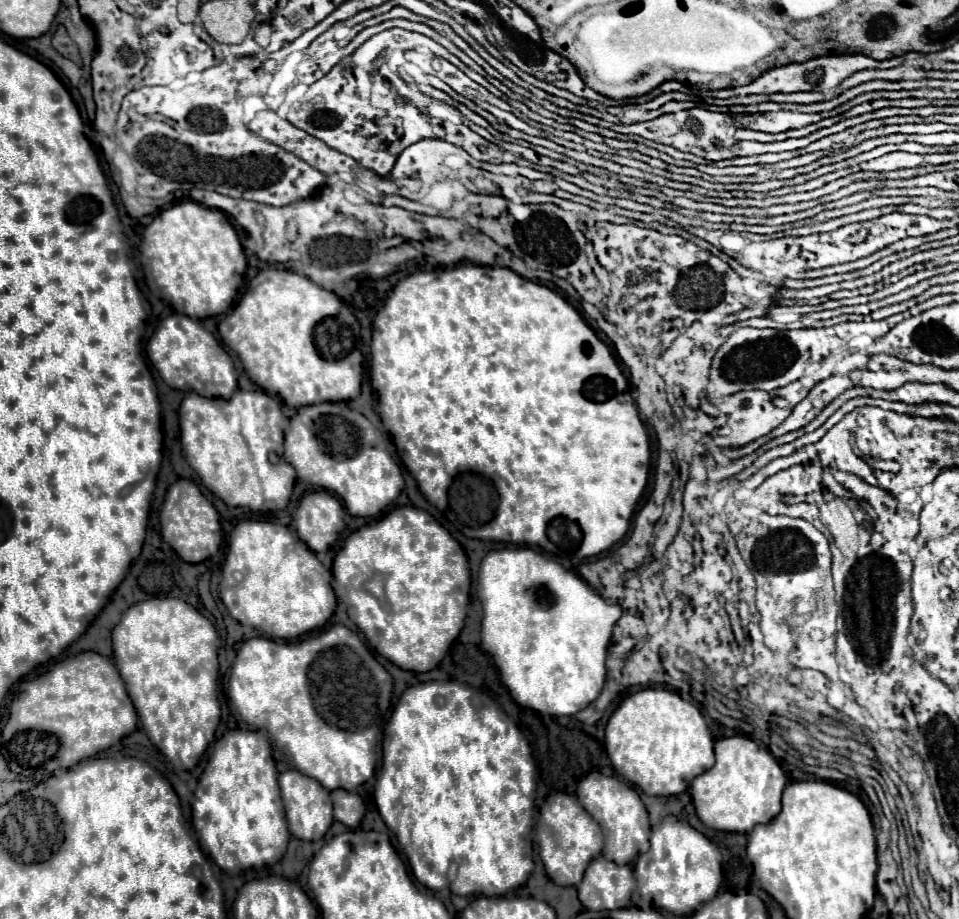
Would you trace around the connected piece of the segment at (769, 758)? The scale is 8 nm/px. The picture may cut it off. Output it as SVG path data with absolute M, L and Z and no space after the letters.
M746 736L722 738L714 744L716 764L696 776L690 784L690 796L696 796L696 814L702 824L722 832L748 832L756 824L768 824L780 814L780 796L786 776L776 758Z

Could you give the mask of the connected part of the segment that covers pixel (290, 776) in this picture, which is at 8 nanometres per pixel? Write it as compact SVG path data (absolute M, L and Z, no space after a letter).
M296 770L282 772L278 782L280 782L282 800L284 800L284 806L286 806L288 828L292 832L292 836L296 836L300 840L320 840L334 822L330 792L324 790L318 780L312 780L310 776L304 776Z

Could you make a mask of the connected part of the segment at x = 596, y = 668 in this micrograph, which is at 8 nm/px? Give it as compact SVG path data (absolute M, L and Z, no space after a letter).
M530 548L488 552L480 564L478 598L484 608L482 648L492 654L502 682L520 706L550 716L572 716L600 694L606 680L606 648L612 628L622 616L618 604L604 602L578 574L564 570L552 557Z

